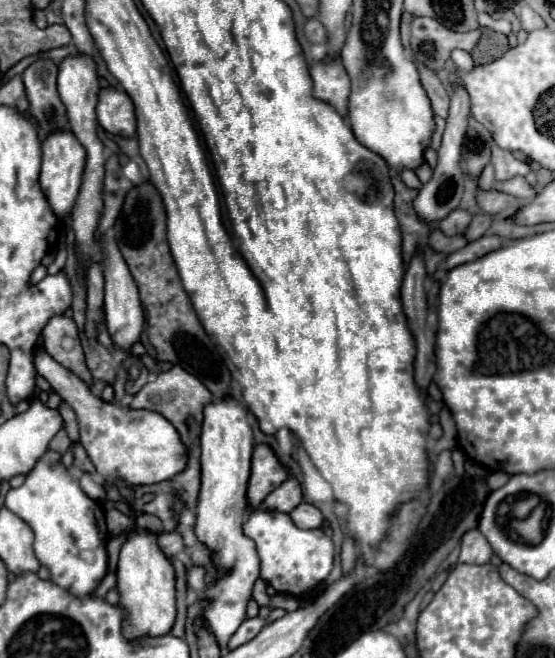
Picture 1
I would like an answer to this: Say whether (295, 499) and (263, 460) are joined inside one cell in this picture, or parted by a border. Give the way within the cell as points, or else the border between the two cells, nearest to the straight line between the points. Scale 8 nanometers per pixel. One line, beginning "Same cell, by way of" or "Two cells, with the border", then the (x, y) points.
Two cells, with the border (261, 508), (264, 499), (290, 477)

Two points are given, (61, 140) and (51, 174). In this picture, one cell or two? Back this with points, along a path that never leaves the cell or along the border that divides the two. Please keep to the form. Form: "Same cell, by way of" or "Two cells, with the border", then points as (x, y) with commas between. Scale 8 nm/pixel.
Same cell, by way of (68, 147), (59, 170), (51, 172)

